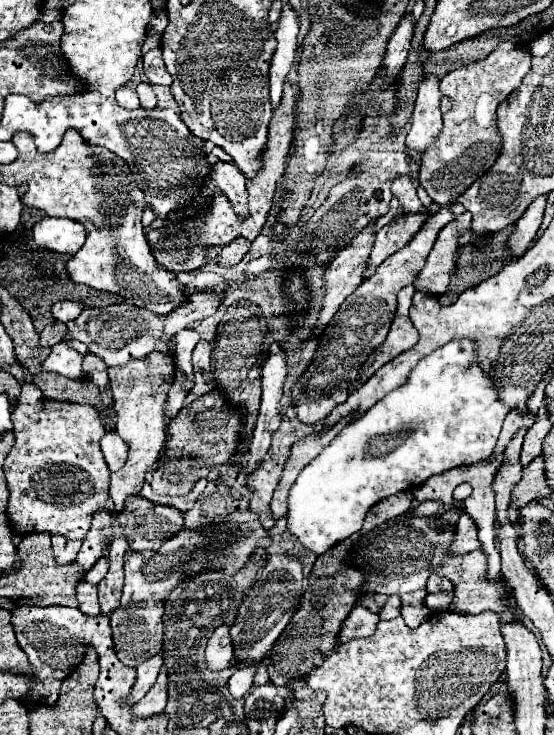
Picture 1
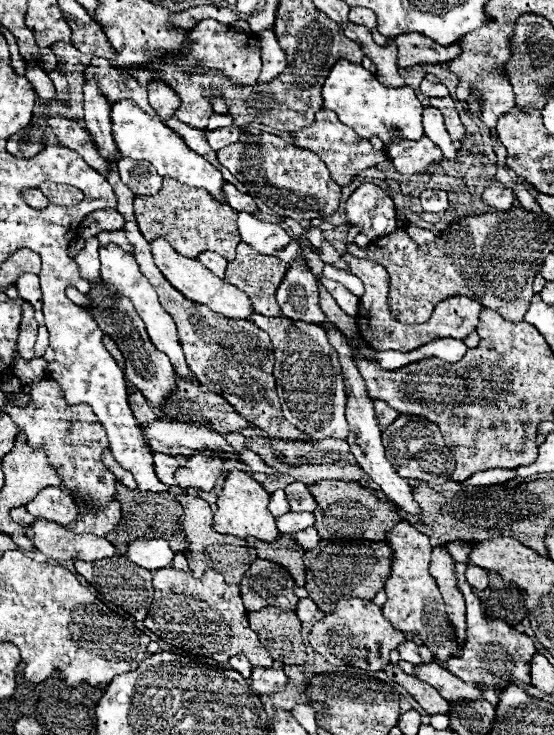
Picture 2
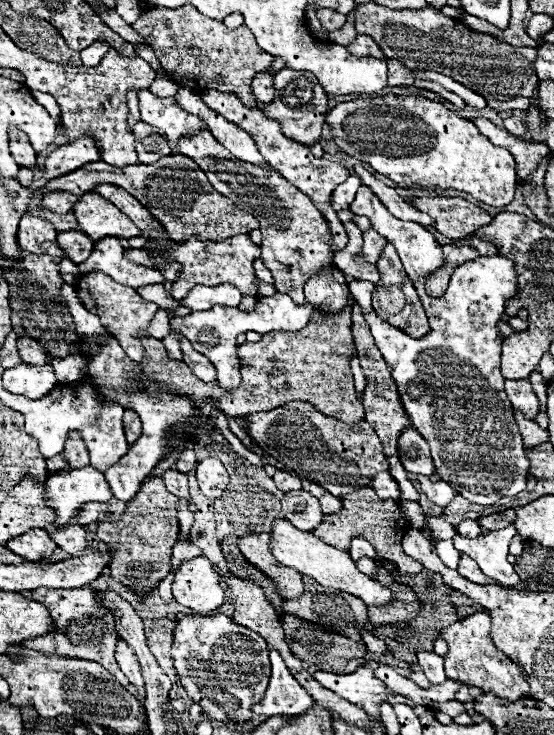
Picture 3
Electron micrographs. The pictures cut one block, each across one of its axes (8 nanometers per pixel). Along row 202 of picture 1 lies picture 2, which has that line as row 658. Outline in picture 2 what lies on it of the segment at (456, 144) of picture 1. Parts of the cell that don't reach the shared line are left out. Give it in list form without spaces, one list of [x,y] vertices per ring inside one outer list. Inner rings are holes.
[[[398,522],[388,530],[386,542],[394,550],[394,556],[392,556],[392,572],[384,586],[384,592],[386,592],[386,602],[382,604],[384,618],[396,630],[416,632],[422,638],[422,644],[434,652],[434,658],[438,662],[448,660],[452,652],[458,650],[458,646],[454,642],[456,636],[452,626],[448,624],[448,616],[444,612],[444,602],[438,592],[438,586],[428,572],[428,562],[432,552],[428,536],[420,534],[408,522]]]

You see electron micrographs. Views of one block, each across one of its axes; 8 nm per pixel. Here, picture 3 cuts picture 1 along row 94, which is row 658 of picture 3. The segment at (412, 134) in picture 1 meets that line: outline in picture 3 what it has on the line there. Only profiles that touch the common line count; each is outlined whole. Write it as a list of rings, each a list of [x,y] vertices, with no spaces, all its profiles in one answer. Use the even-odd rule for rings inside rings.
[[[420,650],[418,654],[418,666],[420,670],[428,676],[428,680],[432,684],[442,684],[446,680],[446,674],[444,674],[444,660],[434,654],[432,650]]]

